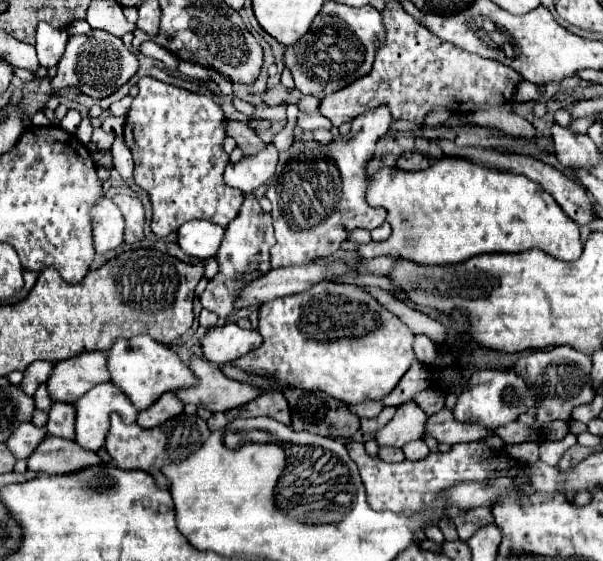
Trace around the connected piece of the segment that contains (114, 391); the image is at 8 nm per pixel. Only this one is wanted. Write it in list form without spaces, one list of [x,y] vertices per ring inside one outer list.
[[[101,383],[95,385],[85,397],[81,397],[77,403],[77,423],[75,441],[83,445],[85,449],[99,451],[105,443],[105,435],[109,431],[109,415],[121,413],[123,421],[135,423],[137,419],[137,407],[131,405],[131,399],[125,397],[119,387],[113,383]]]

